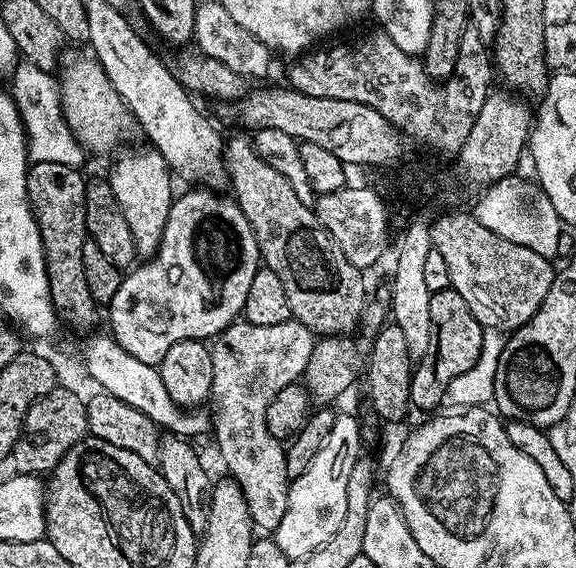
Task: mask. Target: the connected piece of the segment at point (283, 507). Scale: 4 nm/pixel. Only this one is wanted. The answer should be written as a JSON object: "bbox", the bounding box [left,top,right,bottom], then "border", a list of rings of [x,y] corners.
{"bbox":[209,319,315,534],"border":[[[289,319],[287,322],[279,322],[279,326],[255,326],[244,322],[234,322],[218,334],[212,337],[209,353],[211,354],[211,370],[213,371],[213,391],[211,393],[212,403],[217,403],[217,416],[212,417],[211,424],[217,428],[217,448],[221,451],[221,460],[229,467],[228,475],[236,480],[239,487],[243,490],[243,498],[247,498],[247,508],[251,510],[254,529],[263,531],[265,534],[276,533],[279,522],[283,522],[283,514],[287,514],[287,498],[289,497],[289,485],[291,483],[287,474],[287,462],[285,461],[286,445],[280,440],[276,440],[267,430],[267,406],[271,406],[271,398],[283,390],[283,386],[291,386],[298,383],[305,375],[307,358],[311,358],[311,350],[315,343],[315,333],[307,326],[303,326],[300,320]]]}

